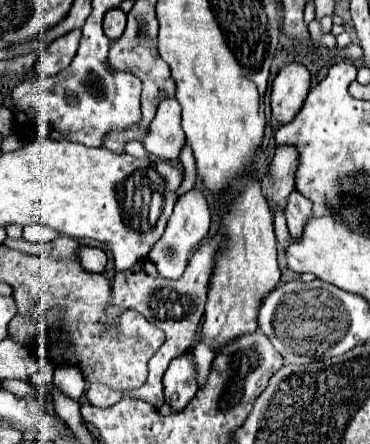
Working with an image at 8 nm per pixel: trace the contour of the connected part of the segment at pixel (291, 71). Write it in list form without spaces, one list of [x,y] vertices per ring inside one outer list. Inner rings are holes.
[[[289,63],[277,73],[273,87],[275,87],[275,91],[271,89],[273,117],[279,123],[289,123],[295,117],[295,113],[301,109],[309,93],[311,75],[305,65]]]

